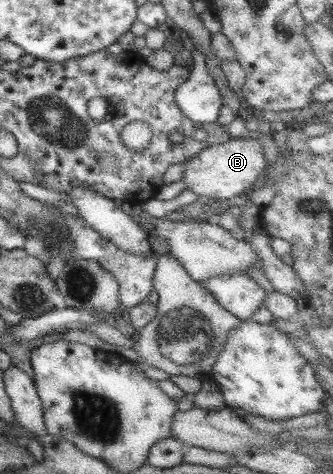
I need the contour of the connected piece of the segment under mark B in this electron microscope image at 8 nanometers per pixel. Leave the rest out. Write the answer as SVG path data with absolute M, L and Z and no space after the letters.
M234 139L226 143L218 144L200 150L194 157L187 159L181 180L184 189L188 189L198 195L218 200L232 199L252 190L255 179L262 175L268 165L262 154L262 146L259 141Z

